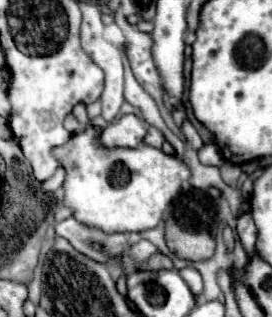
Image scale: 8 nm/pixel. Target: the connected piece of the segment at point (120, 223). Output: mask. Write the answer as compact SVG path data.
M87 125L75 133L71 133L65 145L53 147L53 157L57 157L59 165L65 169L63 181L63 205L71 211L71 215L89 227L101 229L105 233L129 233L129 231L145 231L153 229L167 205L179 195L181 183L189 179L187 165L173 155L165 155L161 149L105 149L99 145L99 129L97 125Z

